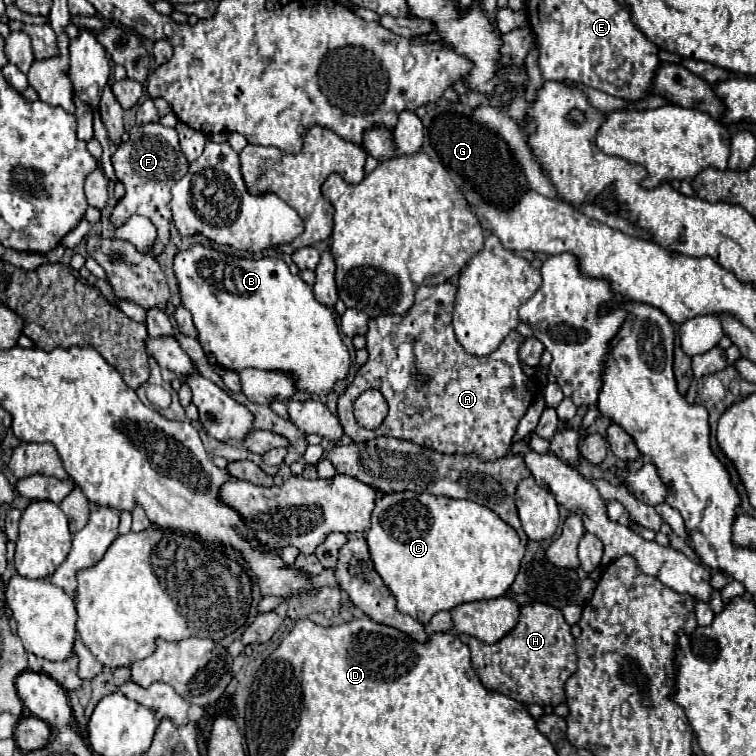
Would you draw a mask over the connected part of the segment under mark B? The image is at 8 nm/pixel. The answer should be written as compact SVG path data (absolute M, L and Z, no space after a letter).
M193 246L191 250L179 252L175 256L173 270L179 282L181 304L193 314L199 344L203 346L205 354L215 356L219 366L225 370L259 368L289 372L299 392L315 396L331 394L335 382L347 378L351 356L339 336L333 310L317 302L313 288L301 276L293 276L281 258L237 258L225 256L205 246Z

